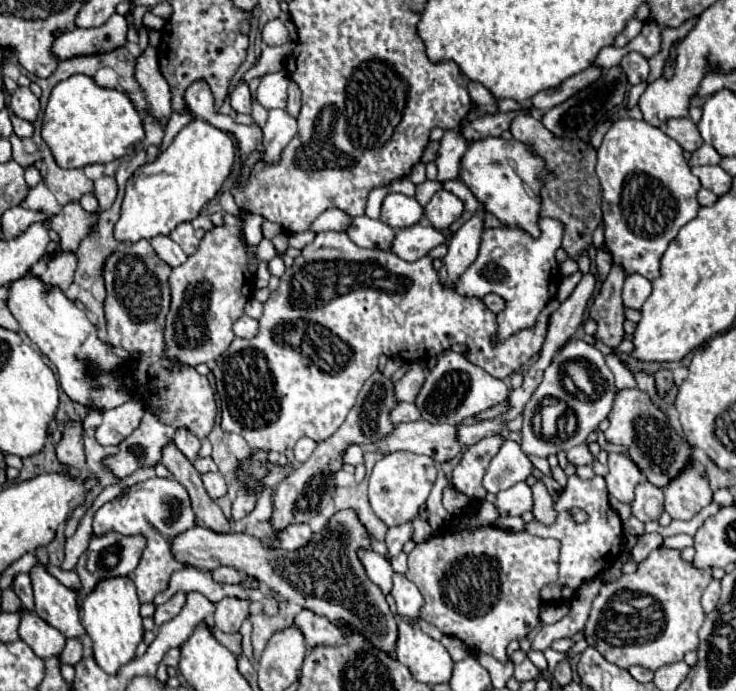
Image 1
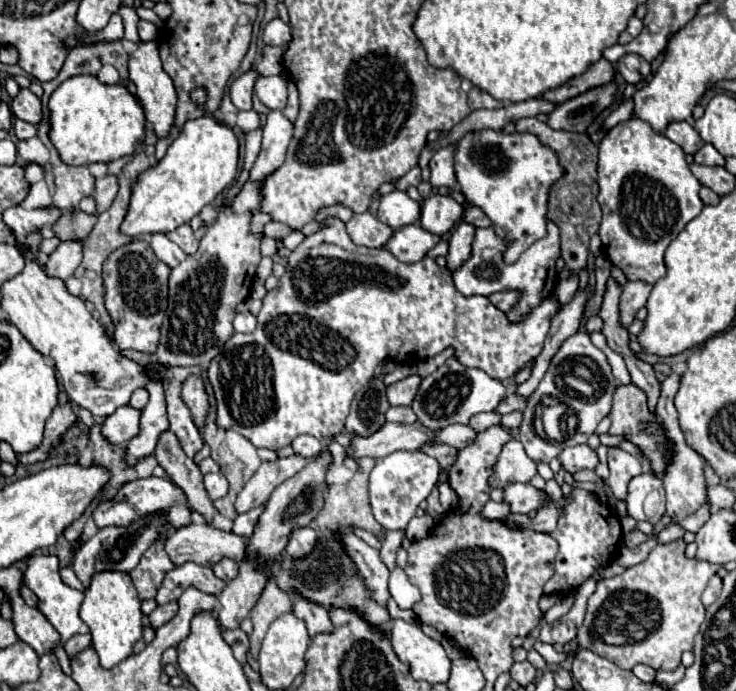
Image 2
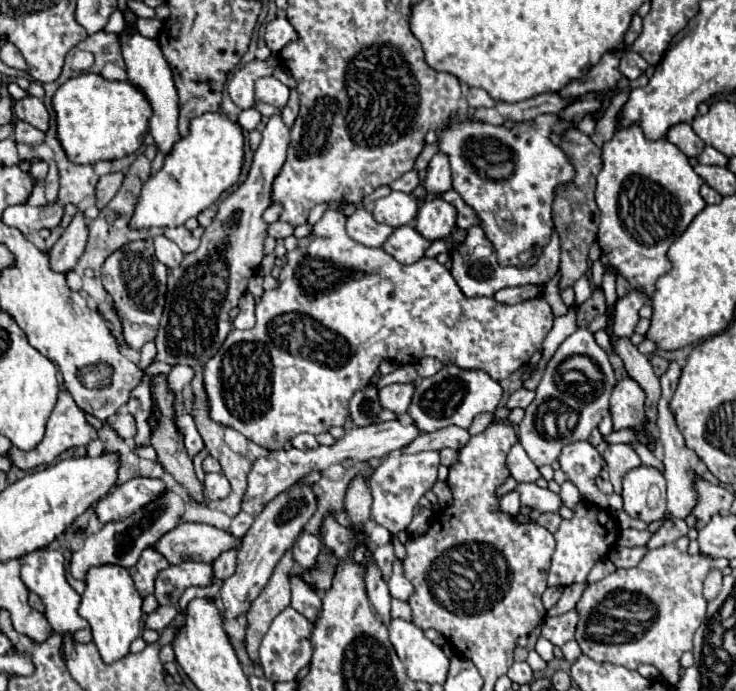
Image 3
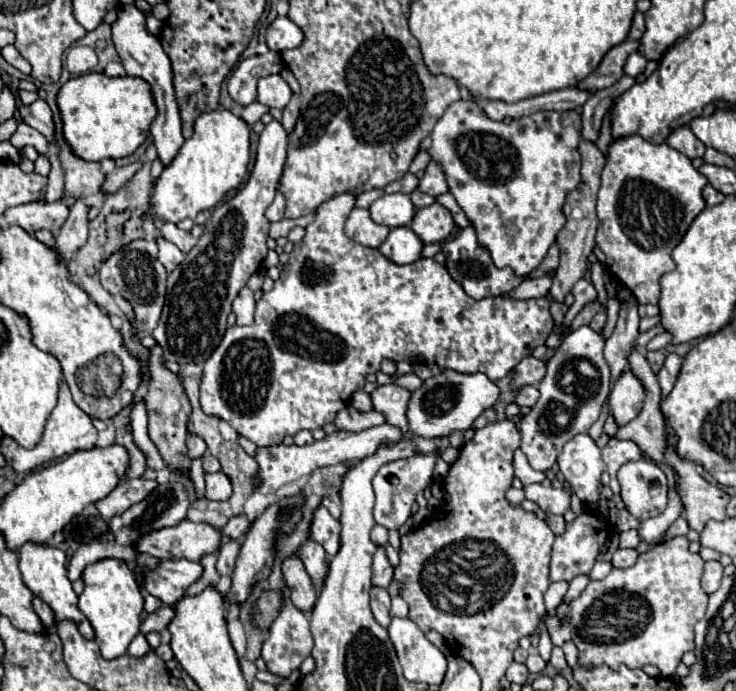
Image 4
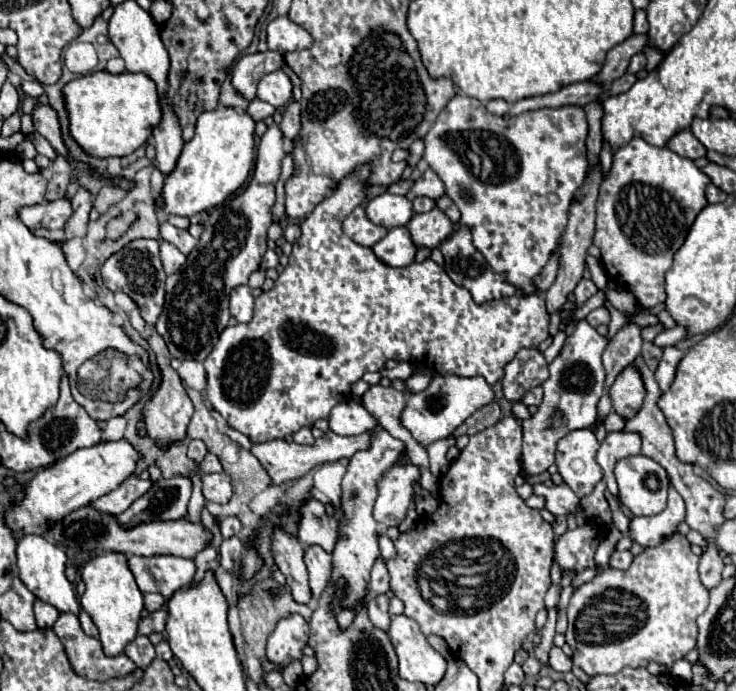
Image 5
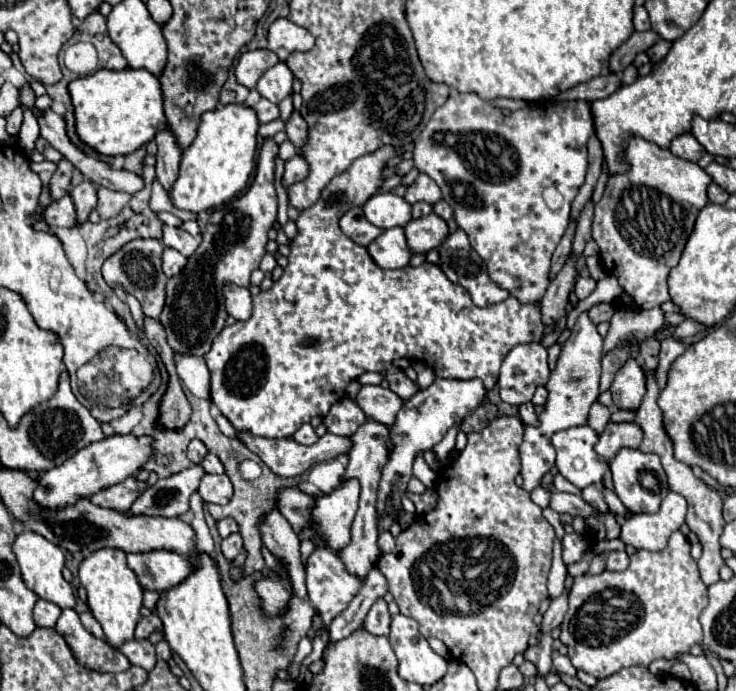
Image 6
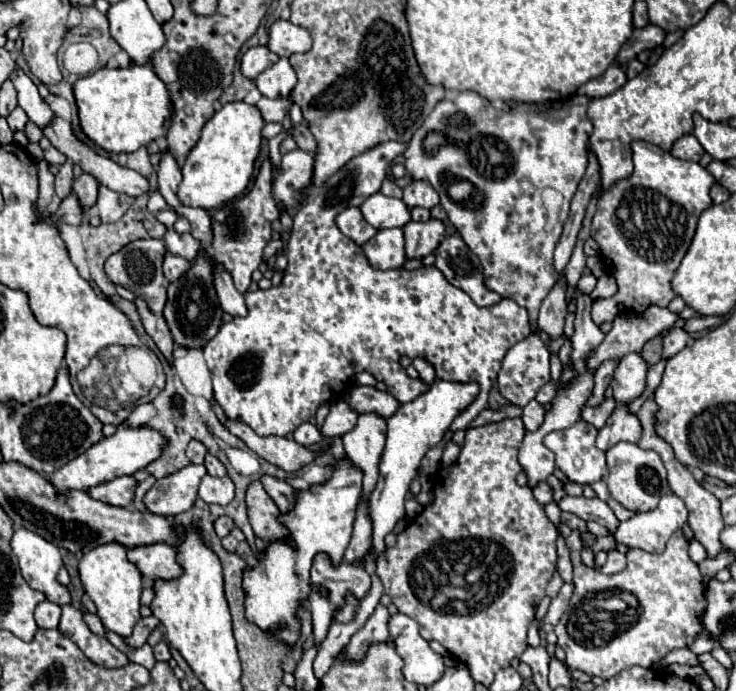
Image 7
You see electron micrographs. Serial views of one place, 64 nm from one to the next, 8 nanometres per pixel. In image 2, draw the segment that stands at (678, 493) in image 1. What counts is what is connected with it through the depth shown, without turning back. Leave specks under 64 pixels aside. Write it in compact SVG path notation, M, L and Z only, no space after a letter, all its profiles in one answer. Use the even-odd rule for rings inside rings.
M670 374L668 380L662 384L662 394L656 406L656 416L660 416L668 438L672 440L672 462L668 466L668 472L664 474L664 488L666 488L666 514L670 514L672 520L684 520L686 516L694 514L702 504L708 502L706 498L706 478L704 478L704 462L702 458L684 442L684 434L678 426L678 414L674 408L674 396L678 392L678 384L680 384L680 376L678 374Z

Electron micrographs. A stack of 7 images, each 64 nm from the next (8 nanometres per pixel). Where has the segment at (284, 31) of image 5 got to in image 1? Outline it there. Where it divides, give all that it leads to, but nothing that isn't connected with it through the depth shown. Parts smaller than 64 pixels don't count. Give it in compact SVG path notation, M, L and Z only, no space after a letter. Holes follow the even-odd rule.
M270 20L270 22L264 26L264 30L262 30L262 40L264 40L268 46L282 46L288 38L290 38L288 28L286 28L284 22L280 22L280 20Z

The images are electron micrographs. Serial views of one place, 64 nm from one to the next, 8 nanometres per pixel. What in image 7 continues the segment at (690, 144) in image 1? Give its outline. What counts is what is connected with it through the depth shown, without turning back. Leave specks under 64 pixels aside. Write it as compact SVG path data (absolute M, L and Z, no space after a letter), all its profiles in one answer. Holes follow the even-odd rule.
M686 134L686 136L682 136L682 138L678 138L674 142L670 154L676 156L676 158L680 158L680 160L698 162L704 156L704 148L700 146L700 142L692 134Z

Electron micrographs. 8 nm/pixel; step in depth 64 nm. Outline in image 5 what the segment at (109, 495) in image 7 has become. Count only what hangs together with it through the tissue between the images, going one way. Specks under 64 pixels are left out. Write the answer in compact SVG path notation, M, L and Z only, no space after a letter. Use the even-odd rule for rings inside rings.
M130 476L126 478L116 490L104 494L102 498L94 500L92 506L98 510L98 512L104 512L104 514L120 514L124 512L126 508L130 508L130 504L134 500L138 500L142 494L146 494L152 486L152 480L142 480L138 476Z

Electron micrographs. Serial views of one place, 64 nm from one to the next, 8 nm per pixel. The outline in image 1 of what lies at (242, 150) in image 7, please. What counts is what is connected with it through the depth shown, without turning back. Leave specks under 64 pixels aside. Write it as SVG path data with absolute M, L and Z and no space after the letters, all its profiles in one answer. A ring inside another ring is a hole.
M198 118L184 126L154 162L142 164L126 182L114 238L118 242L134 244L142 238L150 240L160 234L170 234L180 222L194 220L230 176L234 152L232 138L208 122Z

